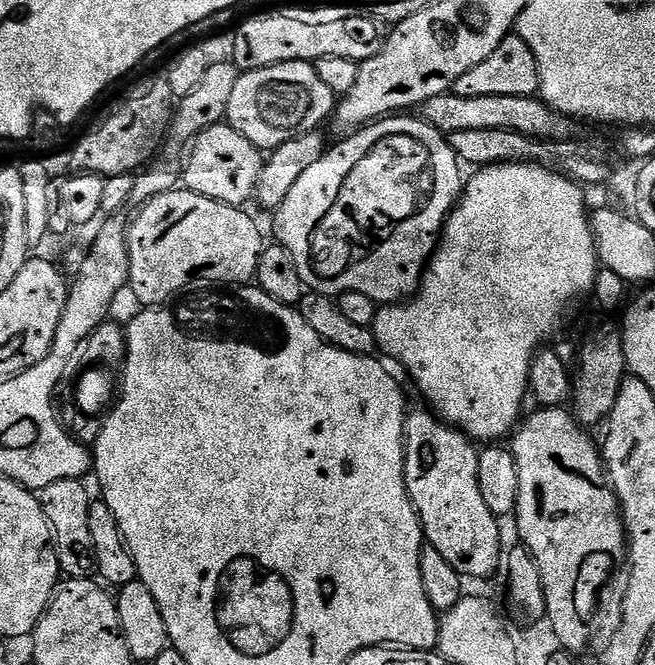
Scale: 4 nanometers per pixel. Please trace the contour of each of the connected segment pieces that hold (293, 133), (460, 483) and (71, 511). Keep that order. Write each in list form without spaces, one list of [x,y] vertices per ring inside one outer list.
[[[291,60],[274,66],[259,68],[240,75],[230,94],[227,123],[261,150],[271,150],[298,138],[307,132],[315,132],[324,119],[333,115],[338,98],[318,78],[315,63],[307,60]]]
[[[432,410],[407,413],[404,439],[404,481],[420,515],[427,547],[438,550],[469,581],[494,575],[496,567],[502,564],[501,521],[486,506],[482,490],[478,490],[477,445],[451,424],[445,424]]]
[[[83,479],[50,482],[50,486],[39,489],[38,492],[40,505],[46,514],[48,524],[52,527],[52,539],[56,550],[56,557],[60,563],[61,573],[65,577],[74,580],[87,580],[97,575],[94,542],[90,538],[90,506],[94,503],[94,500],[93,497],[88,497],[88,488],[84,483]]]

